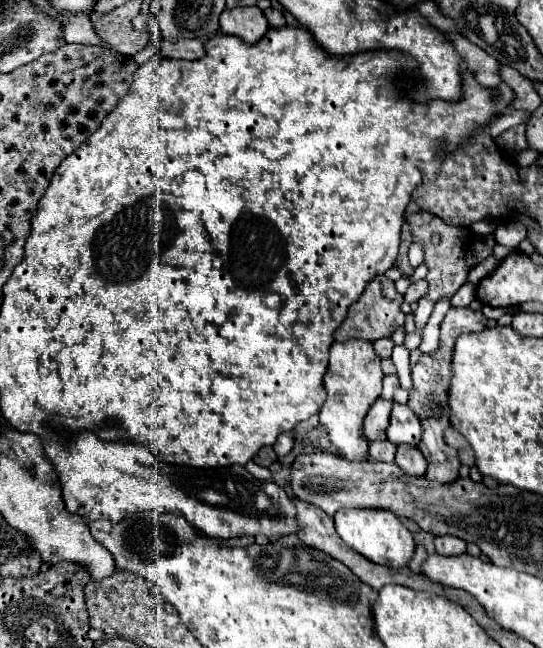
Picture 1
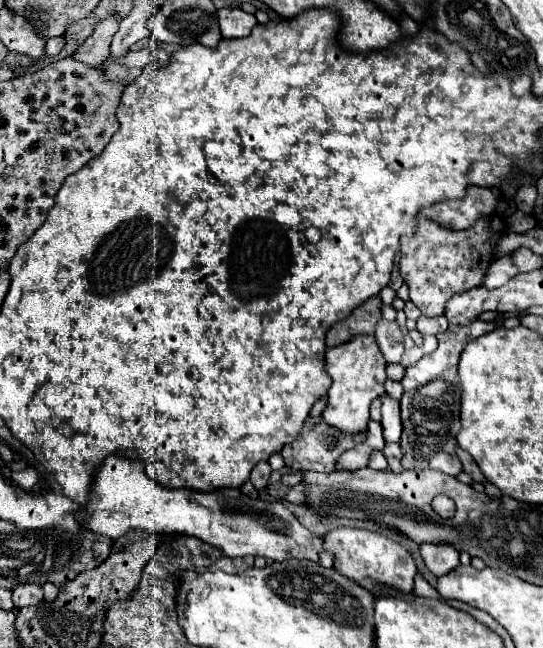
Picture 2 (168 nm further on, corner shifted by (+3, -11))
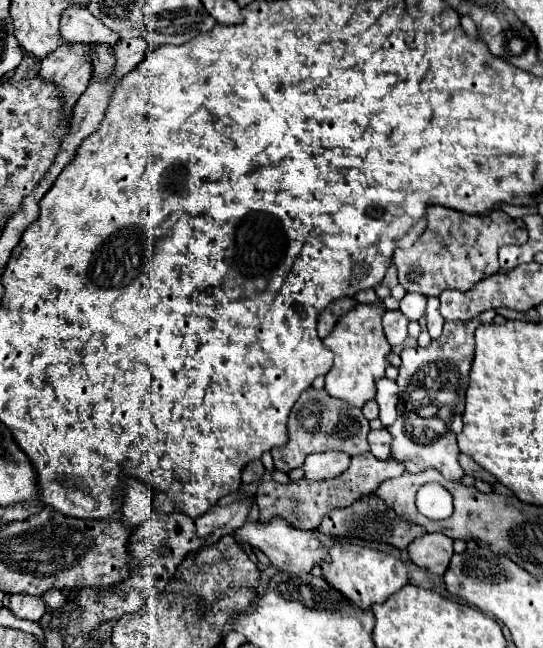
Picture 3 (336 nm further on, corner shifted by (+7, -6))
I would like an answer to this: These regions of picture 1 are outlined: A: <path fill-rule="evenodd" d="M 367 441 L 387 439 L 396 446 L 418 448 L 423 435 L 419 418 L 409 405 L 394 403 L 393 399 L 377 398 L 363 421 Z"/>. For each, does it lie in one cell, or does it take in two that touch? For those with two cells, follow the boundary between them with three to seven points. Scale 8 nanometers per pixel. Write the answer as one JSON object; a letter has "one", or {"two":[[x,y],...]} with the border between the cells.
{"A":{"two":[[394,403],[391,406],[389,422],[385,428],[386,438]]}}

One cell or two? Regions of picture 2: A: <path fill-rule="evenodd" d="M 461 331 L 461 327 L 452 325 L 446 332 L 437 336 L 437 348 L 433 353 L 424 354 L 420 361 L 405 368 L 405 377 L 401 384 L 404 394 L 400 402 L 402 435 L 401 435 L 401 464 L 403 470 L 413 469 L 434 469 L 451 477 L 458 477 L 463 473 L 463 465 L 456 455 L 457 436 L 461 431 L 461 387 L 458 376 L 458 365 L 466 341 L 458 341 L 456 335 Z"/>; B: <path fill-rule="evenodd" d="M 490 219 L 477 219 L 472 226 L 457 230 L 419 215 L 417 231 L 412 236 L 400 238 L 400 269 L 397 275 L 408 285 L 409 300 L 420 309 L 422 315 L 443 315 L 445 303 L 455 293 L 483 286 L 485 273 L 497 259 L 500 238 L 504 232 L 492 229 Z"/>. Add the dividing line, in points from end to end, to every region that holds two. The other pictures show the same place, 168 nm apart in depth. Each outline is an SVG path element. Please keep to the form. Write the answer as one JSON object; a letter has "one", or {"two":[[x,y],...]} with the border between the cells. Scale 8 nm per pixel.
{"A":"one","B":"one"}

